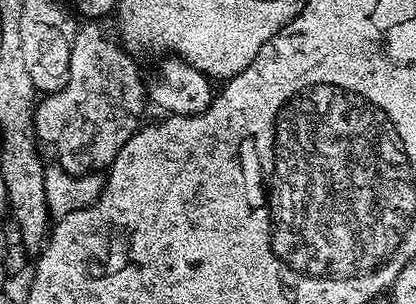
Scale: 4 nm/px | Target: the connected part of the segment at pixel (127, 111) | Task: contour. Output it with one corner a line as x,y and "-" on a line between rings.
96,21
77,30
70,53
66,85
60,91
45,94
35,108
37,140
56,154
61,172
69,175
86,175
111,167
122,145
126,145
126,141
130,141
132,134
142,126
140,118
144,115
144,103
146,104
146,79
144,83
135,61
128,56
131,54
117,42
114,35
112,40
111,33
102,24
103,22

